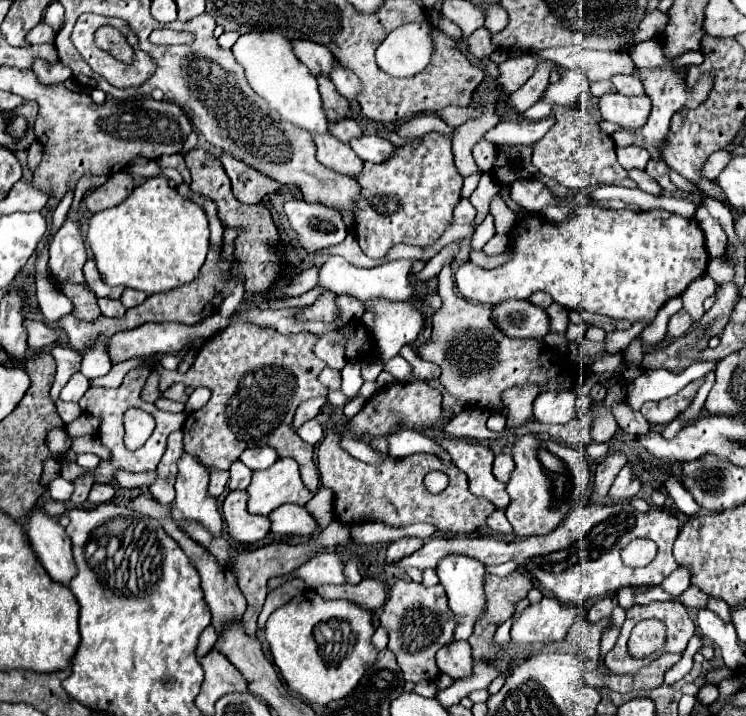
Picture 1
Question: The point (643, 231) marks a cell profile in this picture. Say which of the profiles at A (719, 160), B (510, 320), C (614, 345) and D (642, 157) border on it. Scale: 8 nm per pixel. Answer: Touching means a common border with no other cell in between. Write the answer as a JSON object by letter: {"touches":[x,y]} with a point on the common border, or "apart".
{"A":"apart","B":{"touches":[509,299]},"C":{"touches":[639,321]},"D":"apart"}

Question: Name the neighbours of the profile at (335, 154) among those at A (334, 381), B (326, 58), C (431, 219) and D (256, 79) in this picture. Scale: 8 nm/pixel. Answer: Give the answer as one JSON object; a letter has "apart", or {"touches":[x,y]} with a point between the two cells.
{"A":"apart","B":"apart","C":{"touches":[360,170]},"D":{"touches":[320,133]}}

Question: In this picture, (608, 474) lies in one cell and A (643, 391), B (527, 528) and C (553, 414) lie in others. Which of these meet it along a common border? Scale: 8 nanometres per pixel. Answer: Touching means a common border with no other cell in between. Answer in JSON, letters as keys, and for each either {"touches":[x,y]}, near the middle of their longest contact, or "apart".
{"A":"apart","B":{"touches":[591,480]},"C":"apart"}

